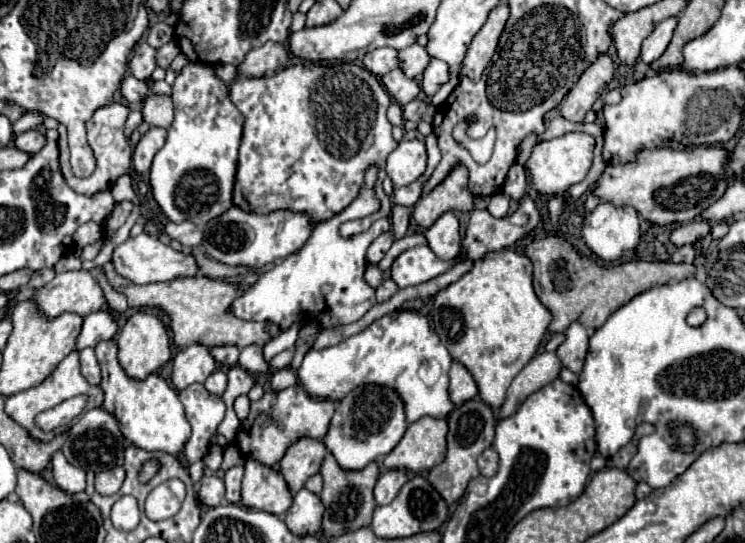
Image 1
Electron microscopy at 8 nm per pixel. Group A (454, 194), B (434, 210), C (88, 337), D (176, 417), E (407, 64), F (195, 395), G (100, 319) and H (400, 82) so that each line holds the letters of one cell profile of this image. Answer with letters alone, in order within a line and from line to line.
A B
C G
D
E
F
H

